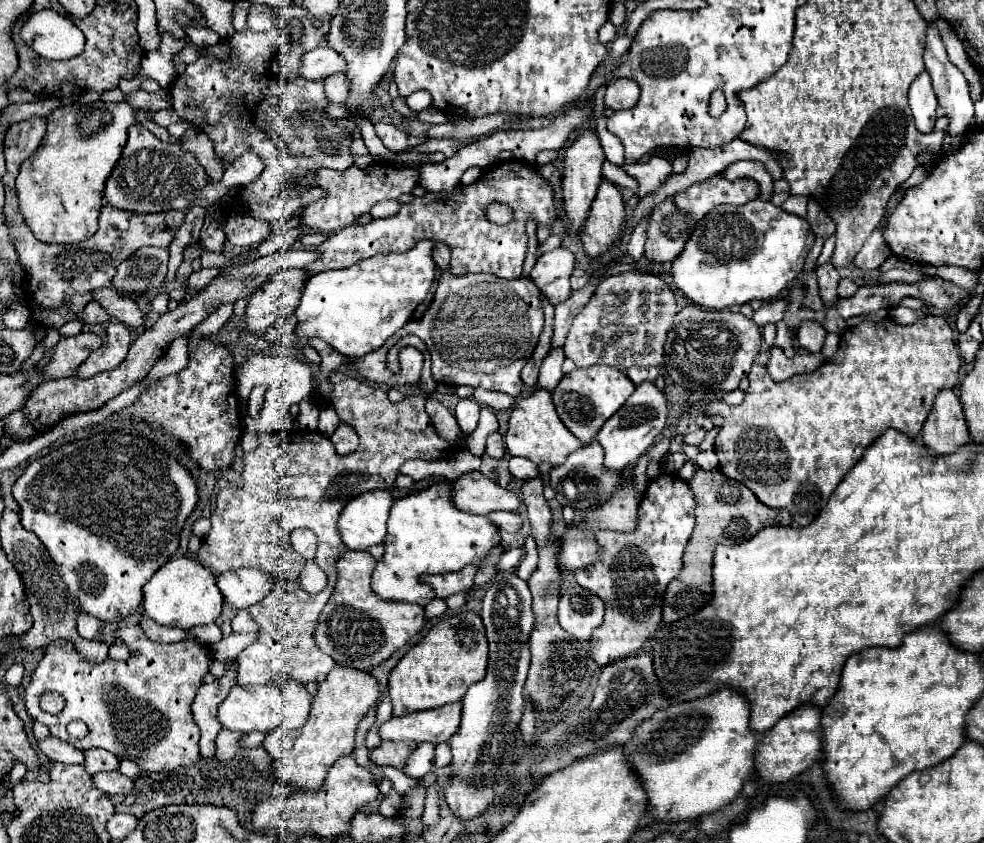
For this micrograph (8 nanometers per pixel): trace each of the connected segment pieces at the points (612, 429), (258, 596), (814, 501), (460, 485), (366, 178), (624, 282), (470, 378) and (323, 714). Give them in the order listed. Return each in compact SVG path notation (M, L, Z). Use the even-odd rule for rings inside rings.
M642 382L640 386L636 386L634 394L614 416L610 416L610 420L606 420L606 424L600 428L596 436L596 440L604 448L604 468L612 472L622 472L634 466L638 458L660 436L662 428L666 426L666 416L668 416L666 396L652 382Z
M250 568L228 570L216 576L218 588L234 608L250 608L252 604L266 598L272 588L268 574Z
M928 314L914 324L902 326L892 318L880 322L864 320L846 330L840 338L840 350L822 368L810 374L794 374L784 382L774 382L766 366L754 364L748 376L750 386L742 404L730 406L724 400L712 400L706 406L710 416L724 420L714 450L720 458L720 472L748 486L758 500L770 508L786 508L800 526L810 524L826 506L830 494L842 482L846 472L862 458L864 450L888 428L916 436L942 388L954 388L958 382L960 352L956 332L946 318Z
M472 472L454 480L454 504L474 514L488 514L492 510L518 512L520 496L510 488L498 486L484 474Z
M350 166L348 170L326 170L320 168L316 172L316 180L310 180L314 172L310 172L302 184L304 186L314 186L318 181L318 186L324 190L324 196L312 204L308 204L302 214L300 214L300 226L308 228L310 232L324 232L324 234L334 234L340 232L346 226L358 224L358 218L370 212L370 208L382 200L396 200L402 194L410 194L420 180L418 168L396 168L396 166L384 166L382 172L368 168L360 170L356 166Z
M638 270L608 276L600 282L586 308L582 308L582 312L574 318L564 342L564 354L580 368L588 368L594 364L606 364L618 370L626 370L630 366L660 366L666 332L670 330L676 312L676 294L662 278Z
M532 218L526 220L528 251L523 264L524 276L516 280L502 280L490 274L452 276L446 268L444 244L436 244L434 262L440 266L442 276L438 280L438 288L430 308L420 320L406 324L406 328L402 328L398 336L392 336L392 340L388 340L378 352L364 356L362 360L354 360L358 374L370 382L394 386L394 374L386 366L386 354L392 348L392 344L402 336L416 334L432 354L432 376L438 384L482 386L486 390L518 396L524 390L524 382L520 380L520 370L526 364L526 360L532 356L544 326L540 292L534 280L530 278L530 270L537 261L536 231L536 222Z
M336 664L328 678L318 684L318 692L312 698L312 708L306 724L296 730L276 728L264 738L264 748L274 758L274 774L278 782L292 784L294 788L318 790L326 778L330 766L338 756L352 754L354 732L360 718L380 698L380 684L370 672L354 670Z

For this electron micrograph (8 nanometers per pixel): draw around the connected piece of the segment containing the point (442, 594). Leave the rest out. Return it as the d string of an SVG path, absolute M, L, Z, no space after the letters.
M486 558L480 560L478 564L468 564L468 568L462 568L460 572L446 572L446 574L428 576L428 584L432 586L432 590L436 592L438 598L446 598L456 592L468 592L472 588L472 580L474 580L476 570L484 562L486 562Z

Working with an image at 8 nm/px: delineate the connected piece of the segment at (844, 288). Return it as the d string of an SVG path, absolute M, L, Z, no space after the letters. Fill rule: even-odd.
M842 278L840 284L838 284L838 296L840 298L848 298L848 296L854 296L858 290L858 284L852 282L850 278Z

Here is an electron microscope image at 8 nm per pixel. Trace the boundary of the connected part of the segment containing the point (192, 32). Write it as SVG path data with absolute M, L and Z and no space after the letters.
M186 28L188 40L192 40L198 46L216 46L220 42L220 36L216 32L210 32L208 28Z

